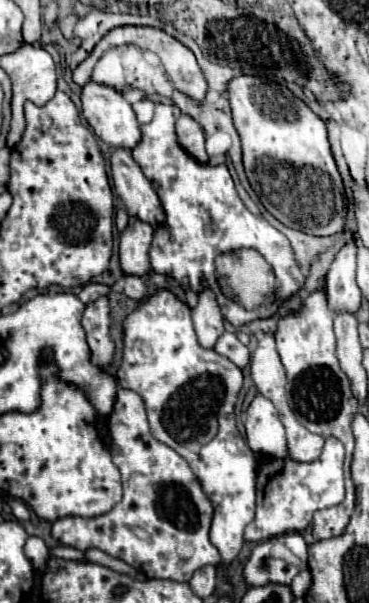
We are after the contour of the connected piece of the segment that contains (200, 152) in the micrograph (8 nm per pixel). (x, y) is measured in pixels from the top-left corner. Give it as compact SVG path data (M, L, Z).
M181 115L177 119L177 139L181 143L181 147L193 157L197 159L199 163L207 163L207 153L205 153L205 139L203 139L203 129L201 125L187 117L187 115Z

